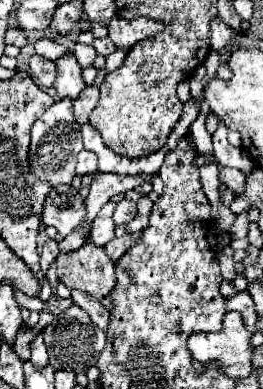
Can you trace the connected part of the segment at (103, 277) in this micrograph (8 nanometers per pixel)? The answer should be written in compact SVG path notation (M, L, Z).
M85 243L77 251L57 255L57 275L69 289L79 289L99 299L109 311L113 309L107 299L115 285L115 263L105 255L103 247L95 243Z

